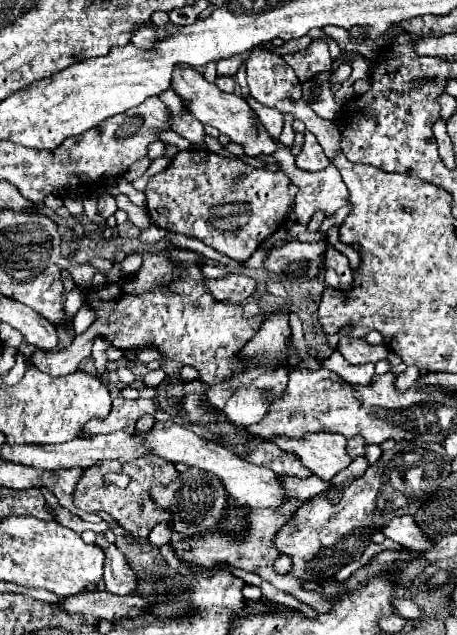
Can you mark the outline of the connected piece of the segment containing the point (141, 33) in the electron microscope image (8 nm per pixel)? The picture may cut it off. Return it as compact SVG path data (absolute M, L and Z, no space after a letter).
M152 23L136 29L134 35L132 35L132 43L134 43L136 47L142 47L142 49L150 49L150 45L154 43L154 39L156 39L156 31L154 31Z

